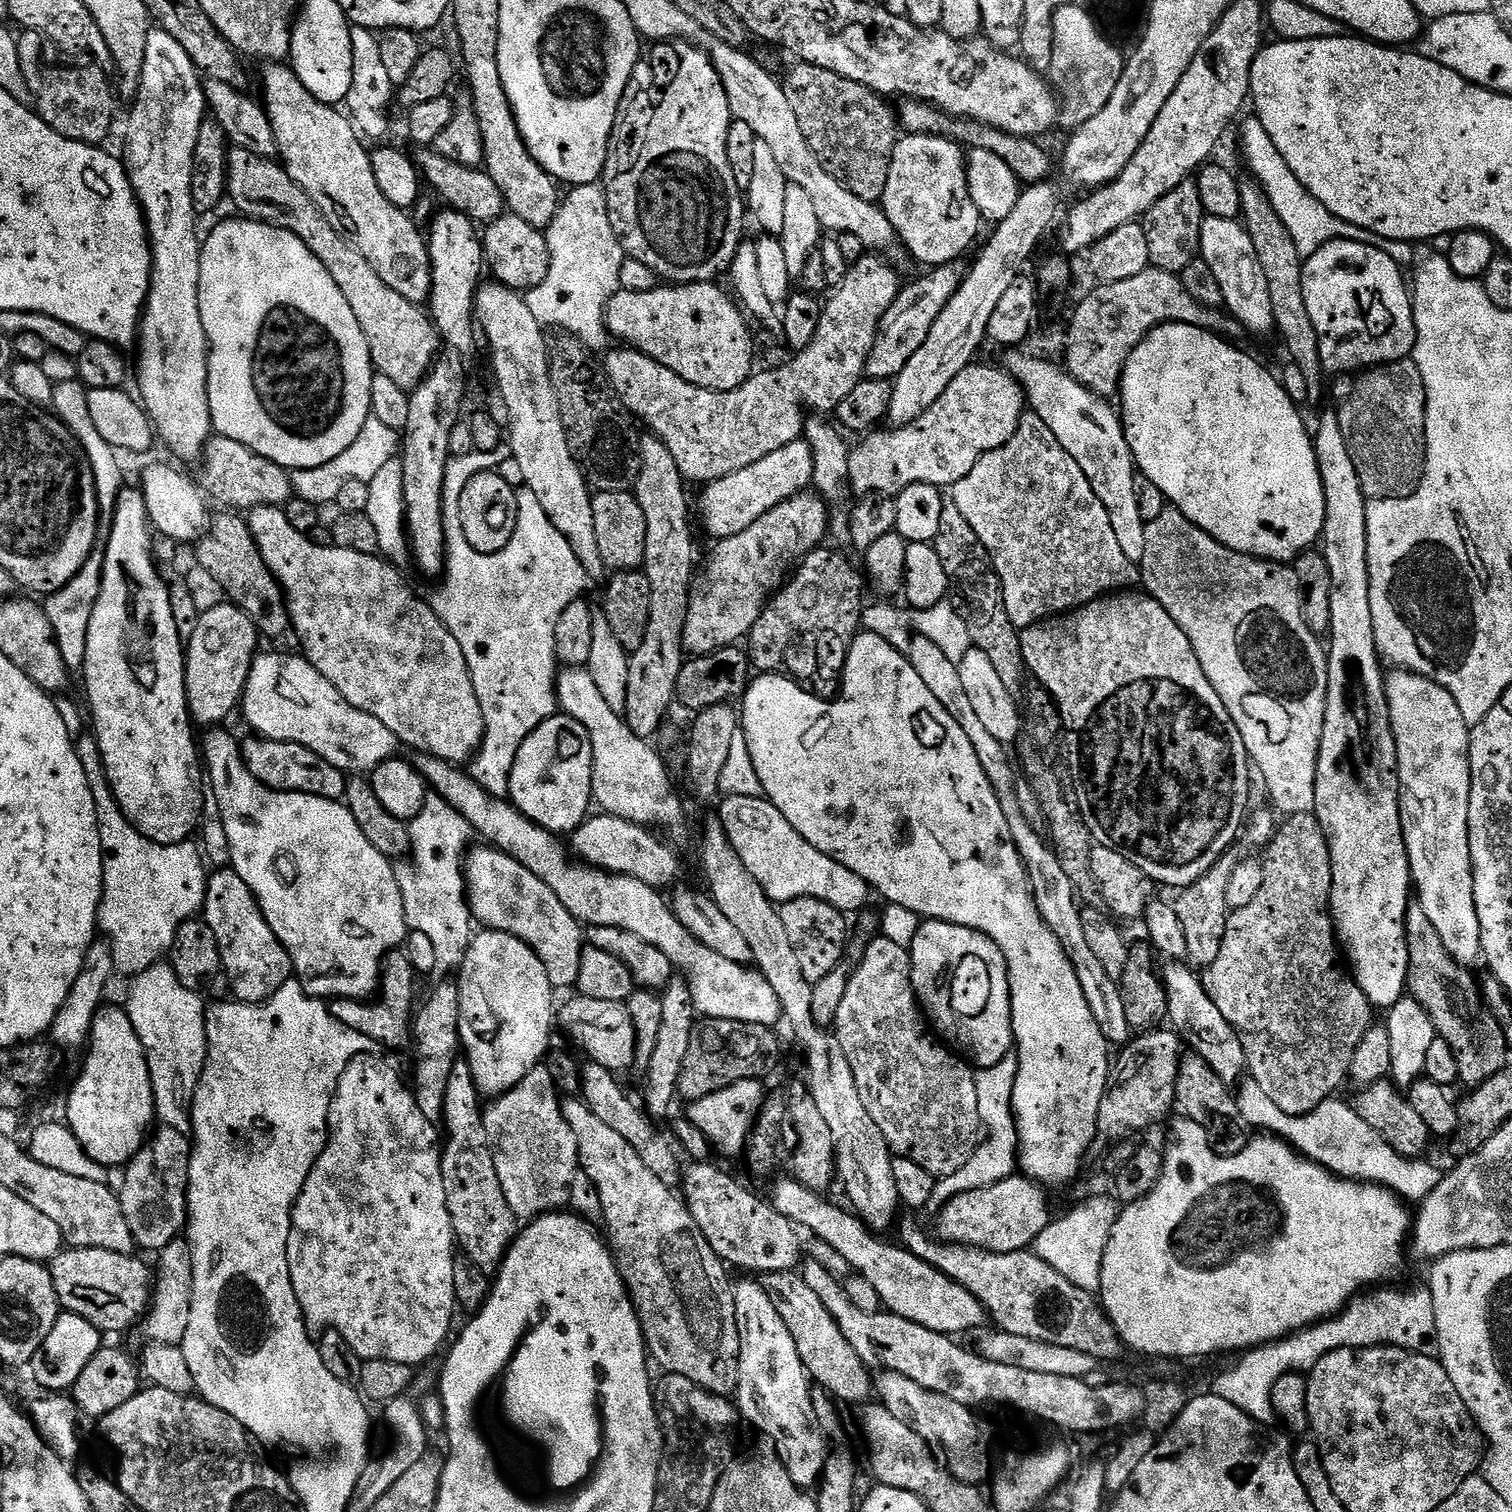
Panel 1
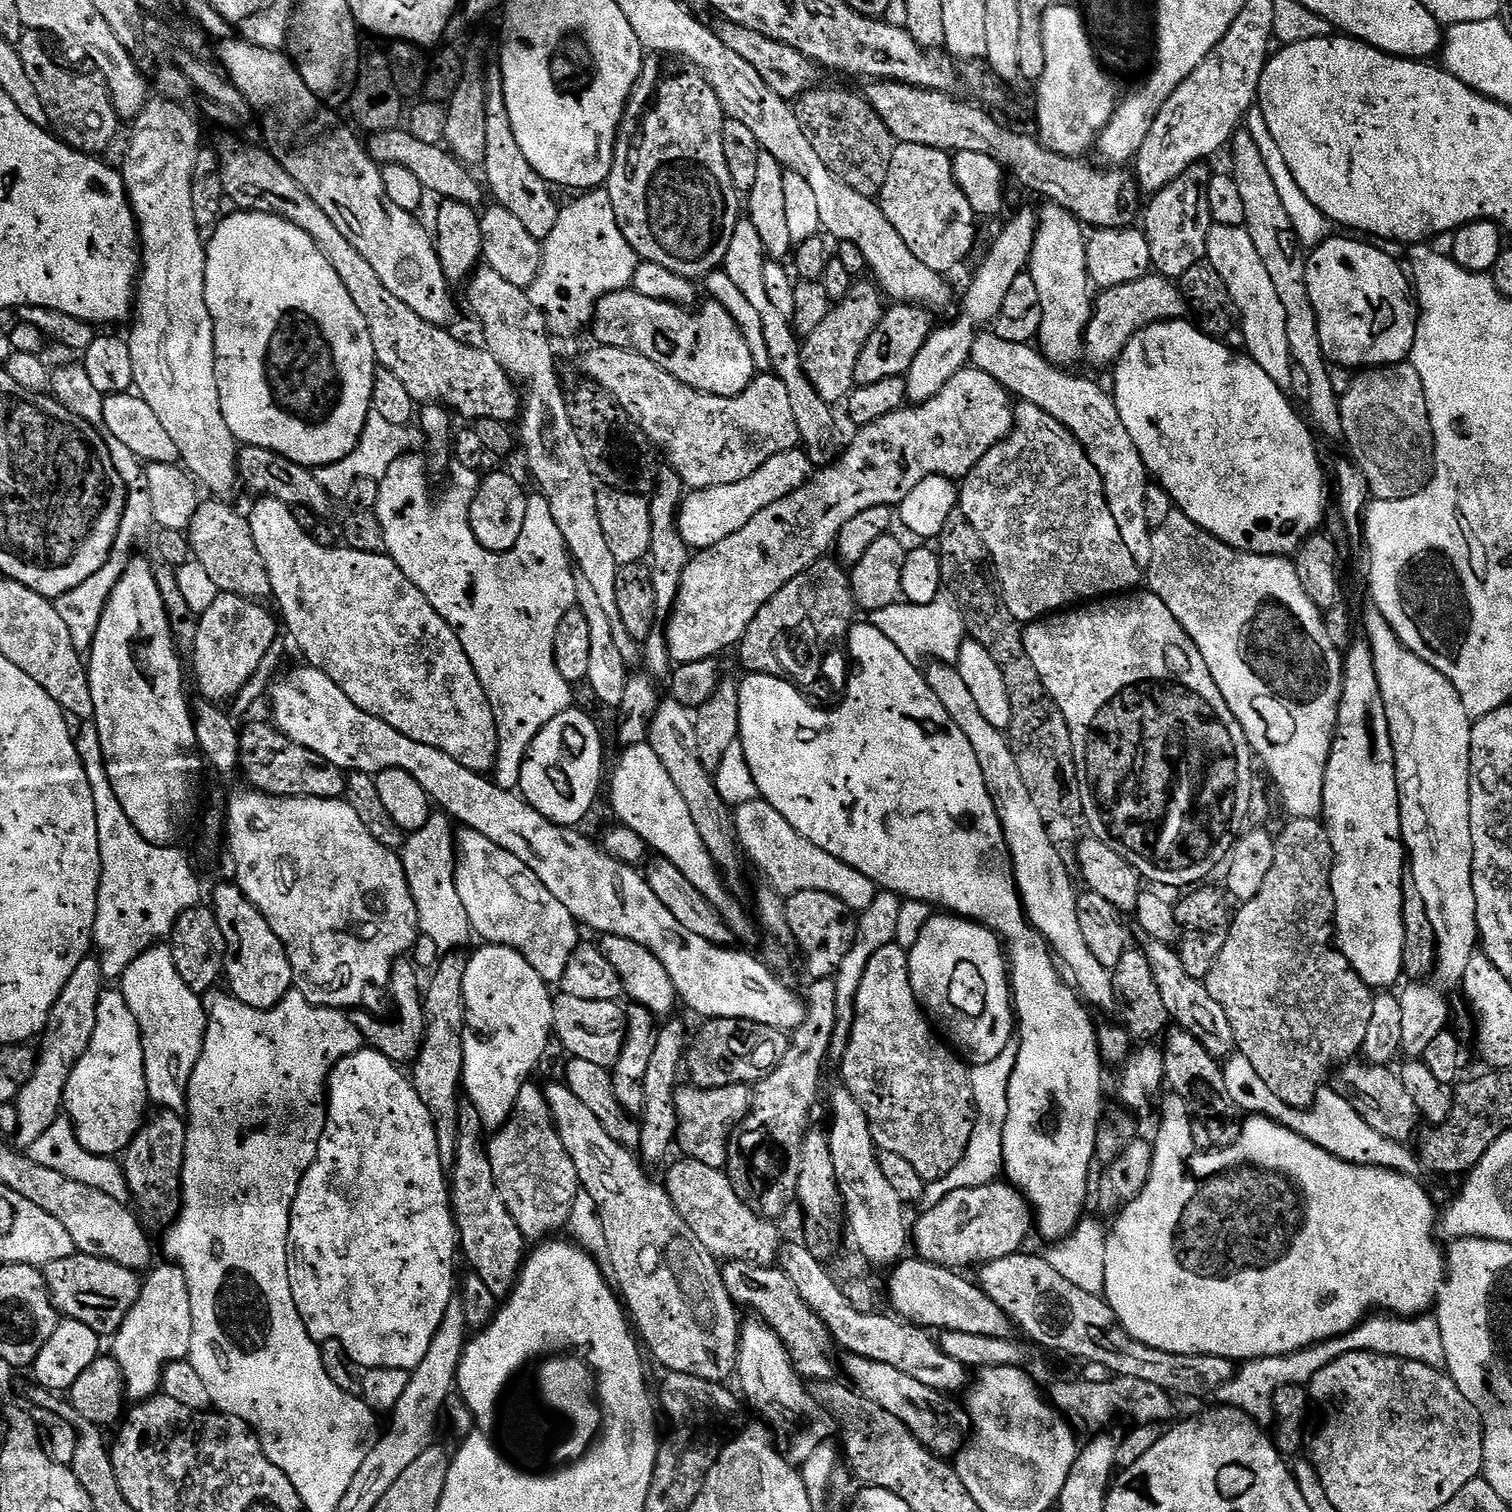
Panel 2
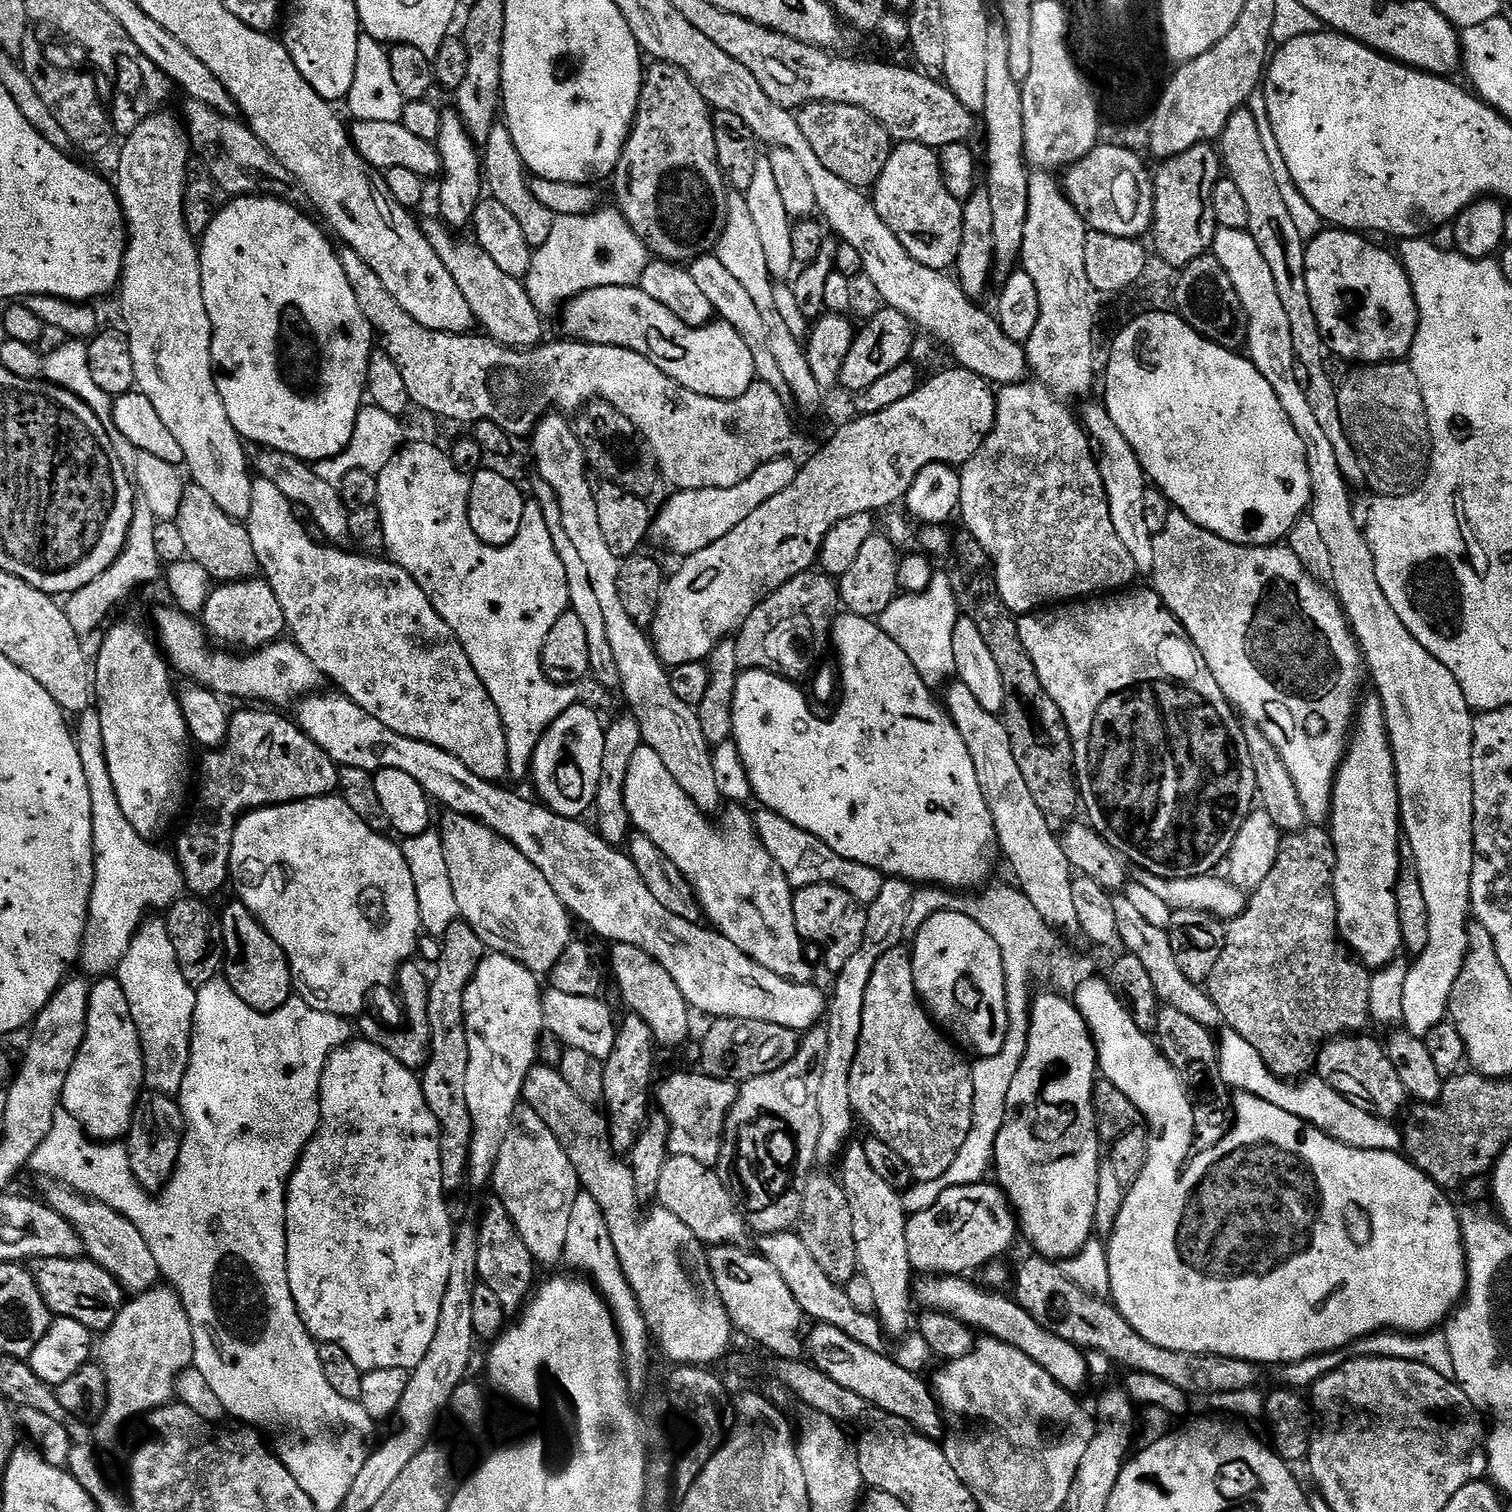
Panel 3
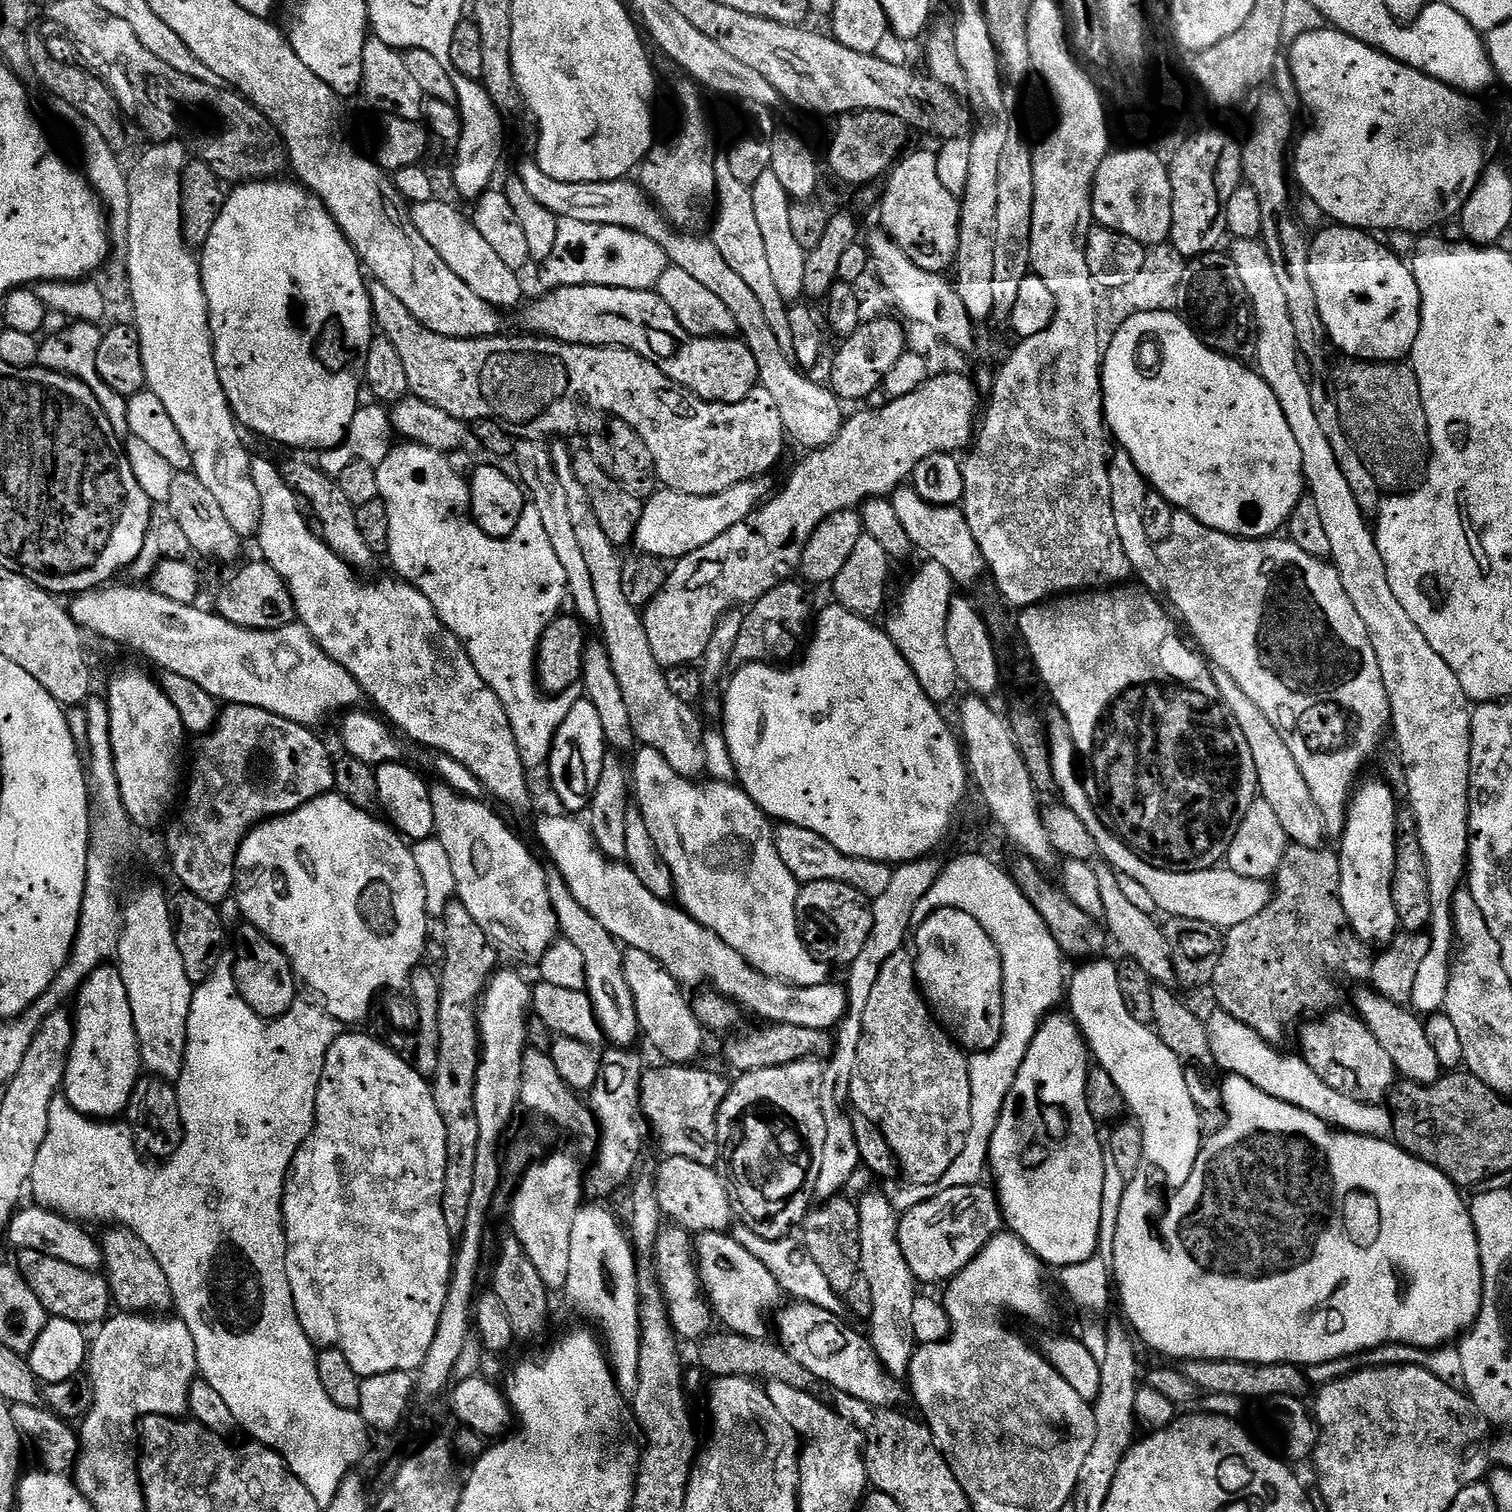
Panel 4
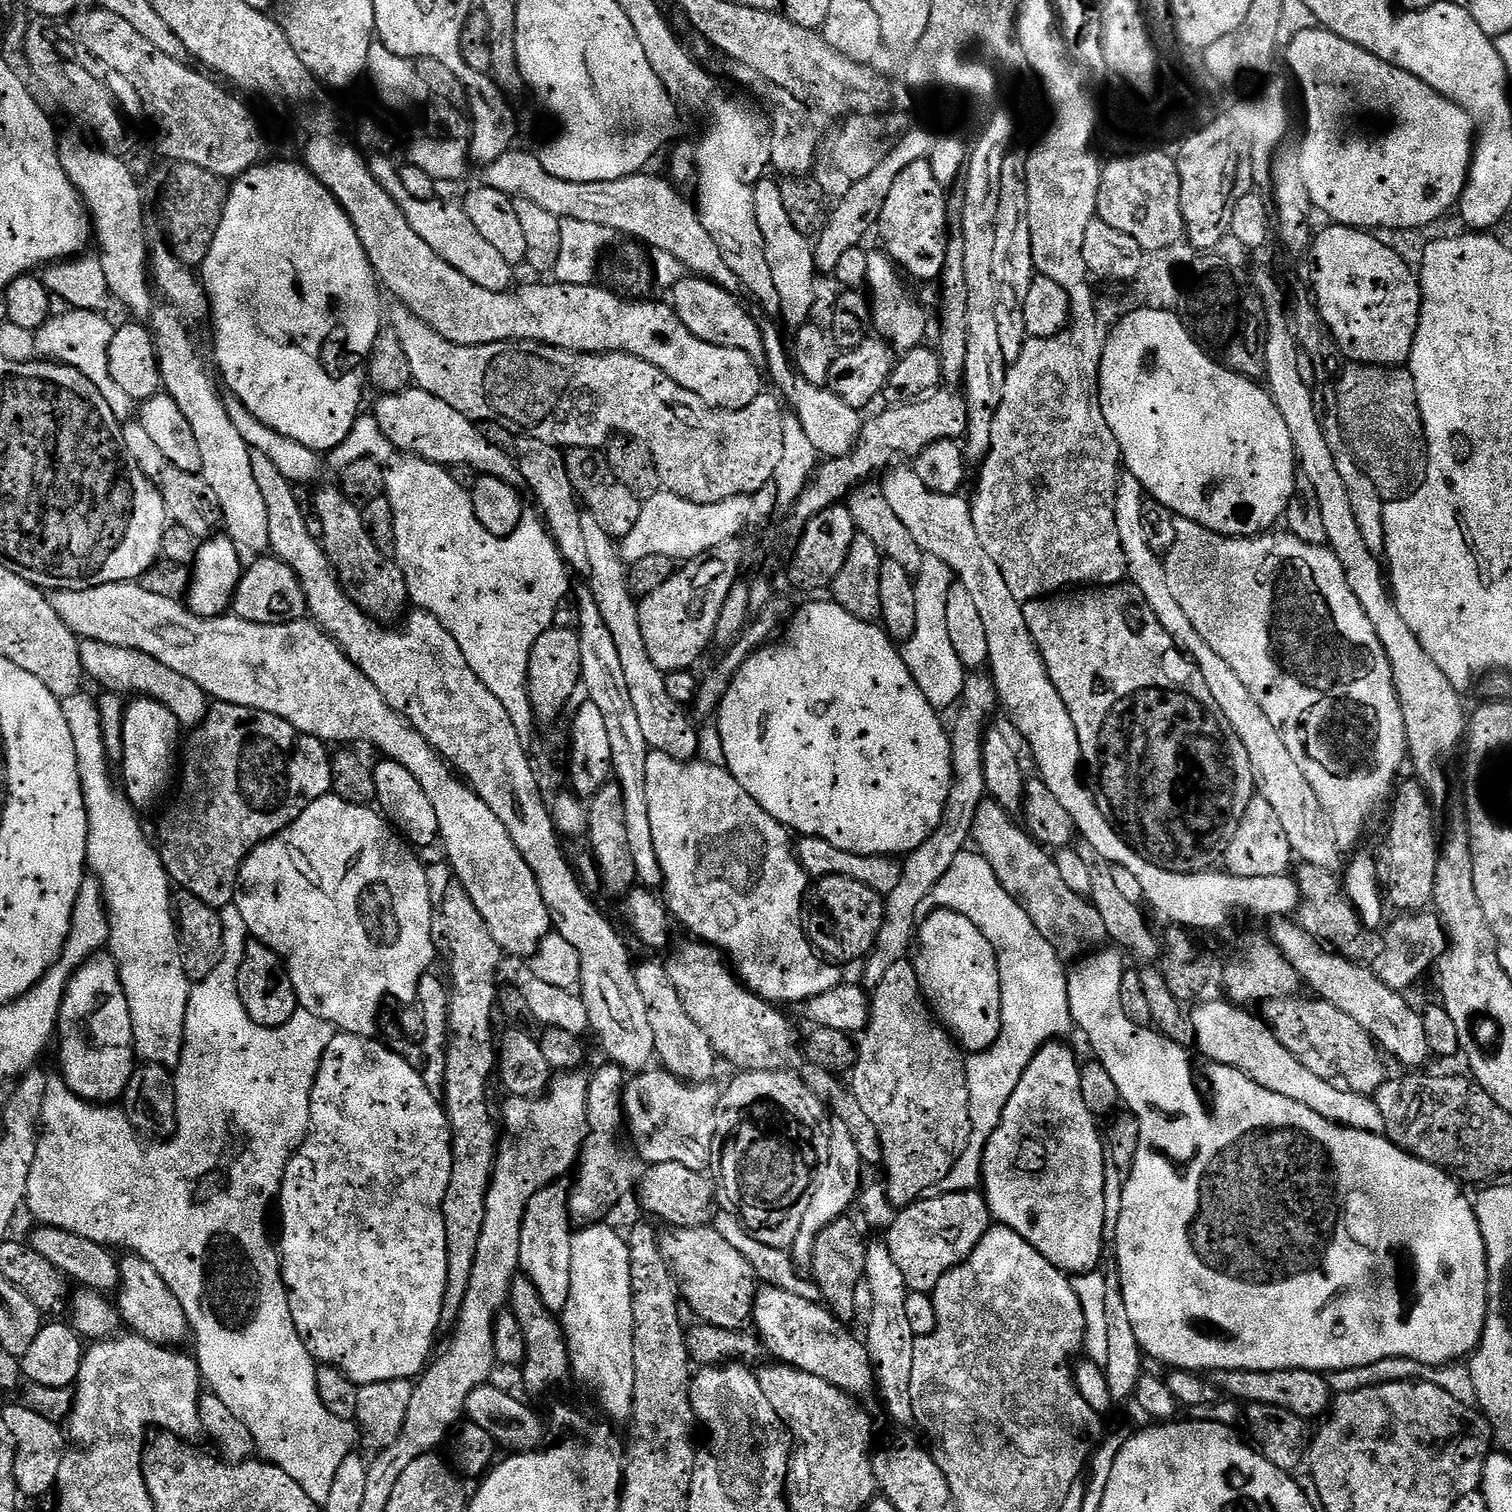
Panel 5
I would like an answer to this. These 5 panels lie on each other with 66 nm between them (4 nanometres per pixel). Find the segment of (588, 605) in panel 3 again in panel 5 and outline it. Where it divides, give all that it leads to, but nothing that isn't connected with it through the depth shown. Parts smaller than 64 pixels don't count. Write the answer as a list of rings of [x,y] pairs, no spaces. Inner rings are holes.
[[[519,437],[514,444],[514,459],[520,470],[520,479],[523,487],[532,491],[536,499],[539,515],[544,527],[548,529],[552,541],[565,565],[573,573],[587,573],[590,561],[586,558],[586,542],[582,542],[582,508],[570,478],[566,474],[564,452],[561,449],[538,442],[534,438]],[[576,571],[576,572],[575,572]]]

